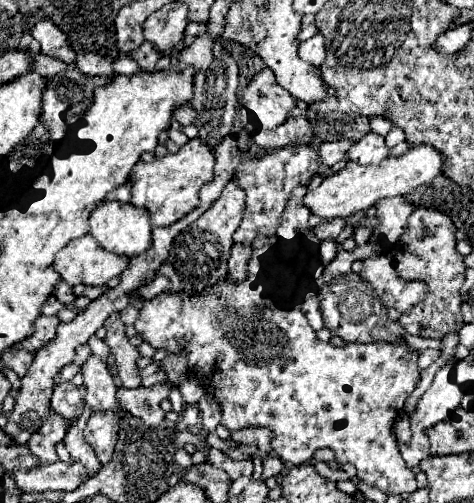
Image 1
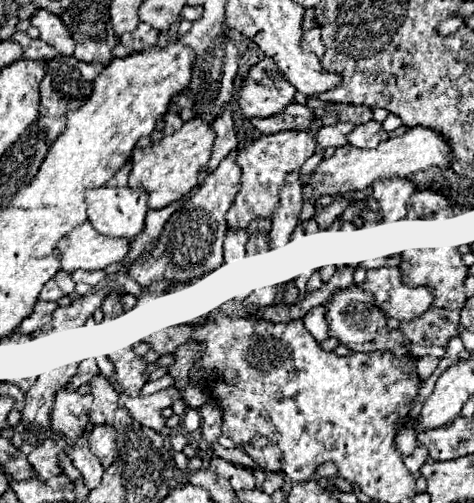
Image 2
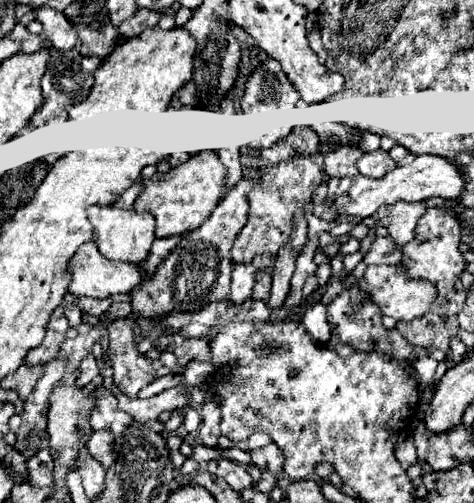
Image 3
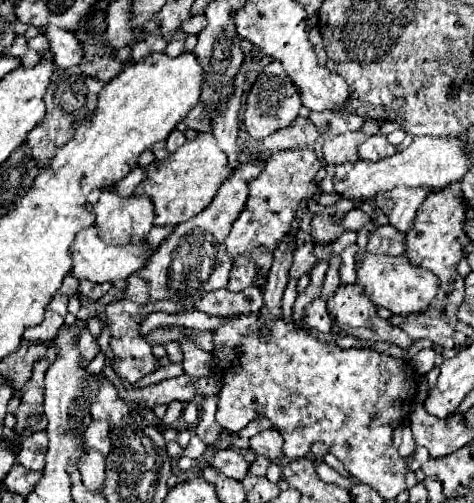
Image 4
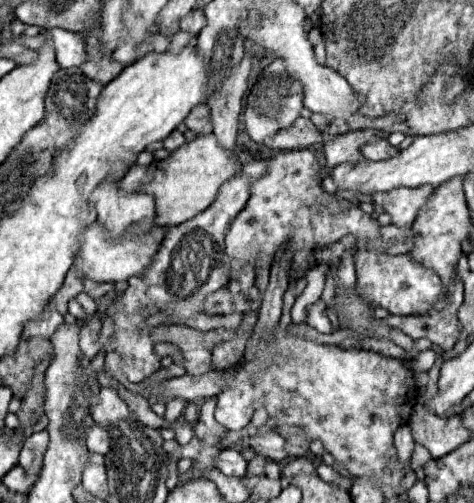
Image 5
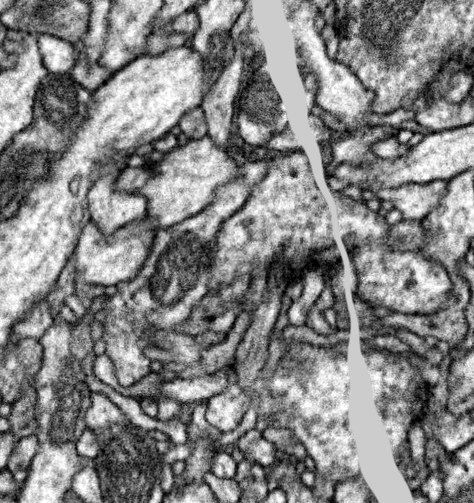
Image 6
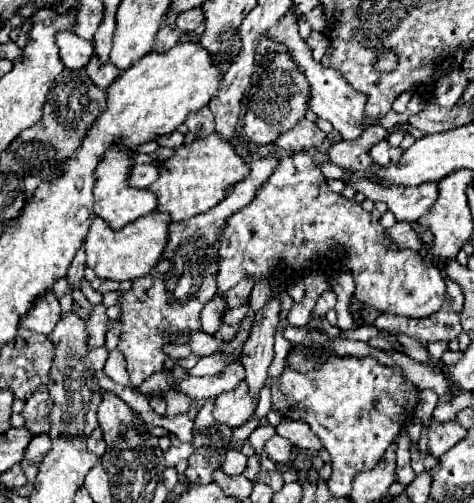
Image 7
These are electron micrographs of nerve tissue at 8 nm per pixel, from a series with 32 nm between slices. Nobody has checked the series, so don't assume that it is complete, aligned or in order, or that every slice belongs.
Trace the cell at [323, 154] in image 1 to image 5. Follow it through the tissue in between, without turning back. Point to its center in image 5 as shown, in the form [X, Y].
[342, 149]

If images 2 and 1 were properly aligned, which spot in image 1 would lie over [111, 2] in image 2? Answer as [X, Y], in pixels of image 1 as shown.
[114, 16]

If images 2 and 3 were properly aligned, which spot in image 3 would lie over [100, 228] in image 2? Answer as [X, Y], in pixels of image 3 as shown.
[105, 253]

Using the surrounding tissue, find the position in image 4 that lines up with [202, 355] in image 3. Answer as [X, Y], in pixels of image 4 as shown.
[200, 345]

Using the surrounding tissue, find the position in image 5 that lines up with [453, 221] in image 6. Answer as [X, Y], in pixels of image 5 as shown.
[443, 224]

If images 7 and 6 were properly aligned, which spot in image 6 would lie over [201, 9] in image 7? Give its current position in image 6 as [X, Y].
[195, 11]

